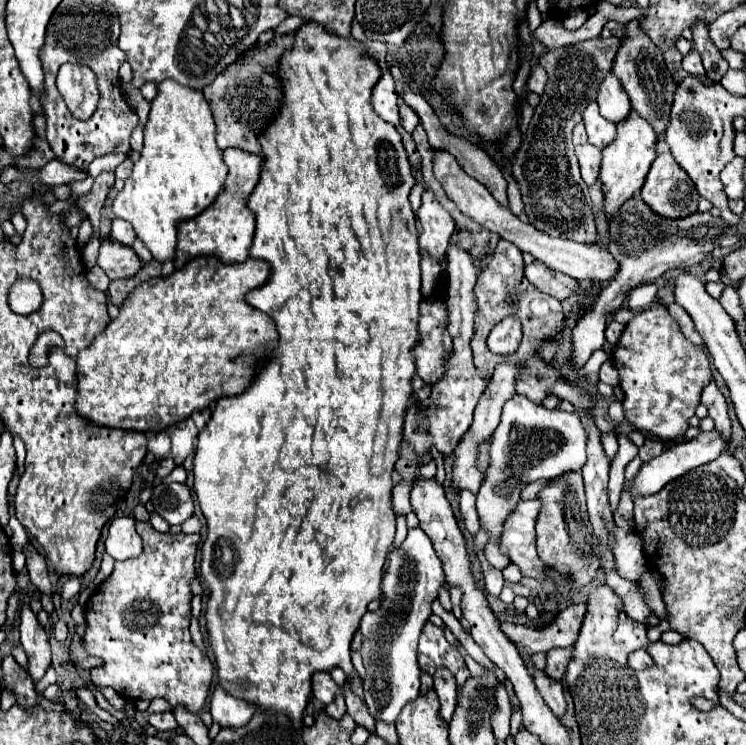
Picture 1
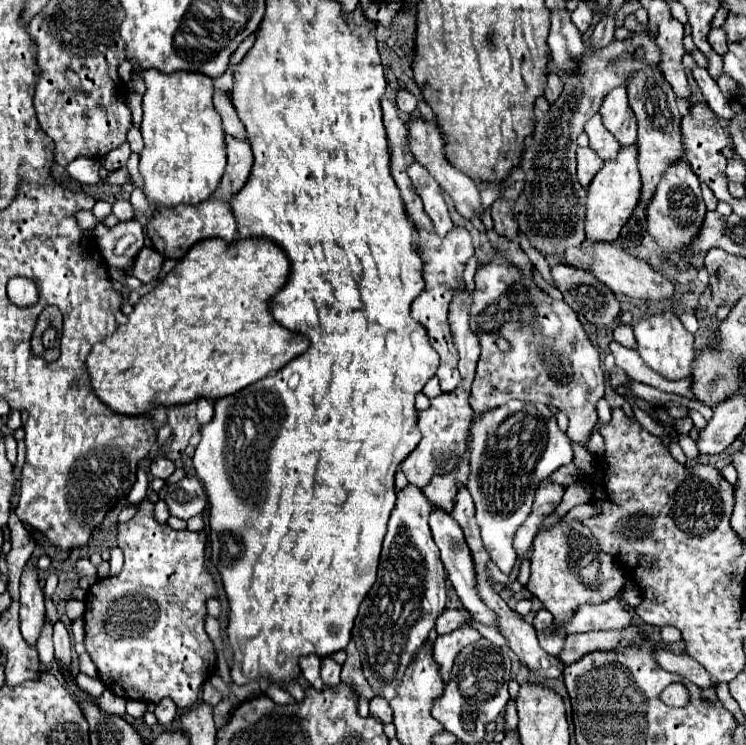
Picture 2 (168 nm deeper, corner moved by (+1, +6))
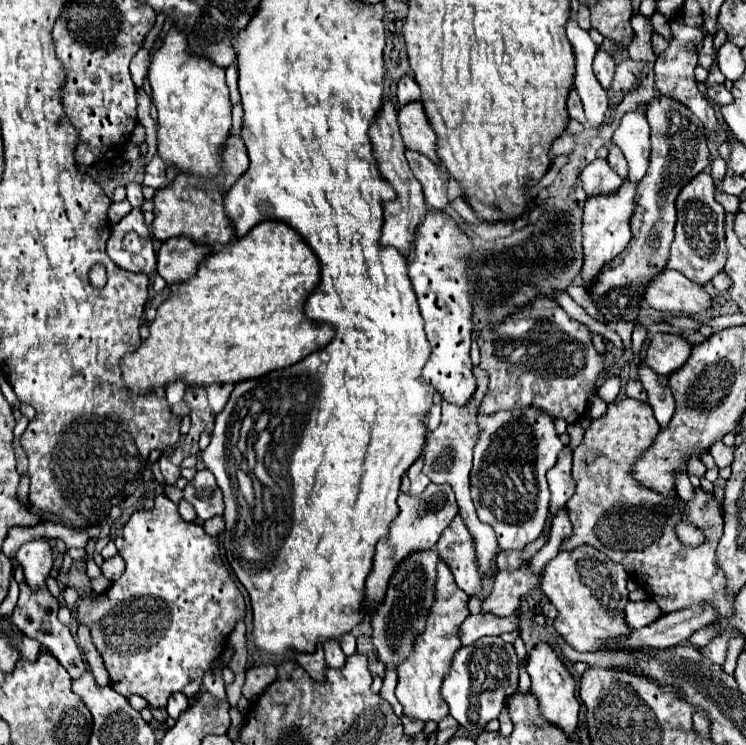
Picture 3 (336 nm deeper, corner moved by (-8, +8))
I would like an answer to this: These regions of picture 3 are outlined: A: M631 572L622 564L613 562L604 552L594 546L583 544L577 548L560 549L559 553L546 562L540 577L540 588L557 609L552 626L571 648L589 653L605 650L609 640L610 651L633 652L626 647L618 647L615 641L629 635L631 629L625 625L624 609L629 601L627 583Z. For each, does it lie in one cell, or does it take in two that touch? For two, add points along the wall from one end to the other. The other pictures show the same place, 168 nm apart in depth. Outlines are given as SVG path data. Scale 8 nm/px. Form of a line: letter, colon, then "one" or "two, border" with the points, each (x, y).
A: one

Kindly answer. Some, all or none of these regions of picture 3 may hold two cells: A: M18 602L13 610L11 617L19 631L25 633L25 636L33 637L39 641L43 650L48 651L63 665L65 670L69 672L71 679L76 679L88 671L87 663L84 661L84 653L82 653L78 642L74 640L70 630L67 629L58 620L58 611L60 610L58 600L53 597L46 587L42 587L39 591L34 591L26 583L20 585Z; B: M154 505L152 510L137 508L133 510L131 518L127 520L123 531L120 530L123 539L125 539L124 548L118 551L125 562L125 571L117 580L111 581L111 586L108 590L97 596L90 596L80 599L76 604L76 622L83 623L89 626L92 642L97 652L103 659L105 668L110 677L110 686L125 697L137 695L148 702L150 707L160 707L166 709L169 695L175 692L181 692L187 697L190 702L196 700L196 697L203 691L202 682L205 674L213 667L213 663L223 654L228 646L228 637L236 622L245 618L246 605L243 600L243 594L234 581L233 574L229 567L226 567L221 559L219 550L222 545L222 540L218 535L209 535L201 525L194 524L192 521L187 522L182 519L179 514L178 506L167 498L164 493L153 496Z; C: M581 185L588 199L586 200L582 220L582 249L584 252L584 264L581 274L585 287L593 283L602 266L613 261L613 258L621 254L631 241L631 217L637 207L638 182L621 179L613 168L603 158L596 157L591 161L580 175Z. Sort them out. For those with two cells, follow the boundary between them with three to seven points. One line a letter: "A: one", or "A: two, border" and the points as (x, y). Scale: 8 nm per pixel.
A: one
B: one
C: two, border (622, 179), (614, 191), (588, 197)

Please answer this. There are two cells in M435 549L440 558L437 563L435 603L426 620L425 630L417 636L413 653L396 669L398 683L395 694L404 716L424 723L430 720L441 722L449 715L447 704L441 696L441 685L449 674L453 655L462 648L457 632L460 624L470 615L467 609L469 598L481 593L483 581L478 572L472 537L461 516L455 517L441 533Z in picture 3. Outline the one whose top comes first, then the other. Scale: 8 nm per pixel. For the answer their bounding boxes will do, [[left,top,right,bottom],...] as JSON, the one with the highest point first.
[[435,516,483,597],[396,559,470,723]]

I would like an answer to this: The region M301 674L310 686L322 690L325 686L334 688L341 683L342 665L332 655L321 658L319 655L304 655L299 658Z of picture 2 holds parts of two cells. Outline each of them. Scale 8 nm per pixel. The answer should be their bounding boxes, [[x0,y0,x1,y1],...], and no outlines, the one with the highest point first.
[[299,655,325,690],[320,655,342,688]]

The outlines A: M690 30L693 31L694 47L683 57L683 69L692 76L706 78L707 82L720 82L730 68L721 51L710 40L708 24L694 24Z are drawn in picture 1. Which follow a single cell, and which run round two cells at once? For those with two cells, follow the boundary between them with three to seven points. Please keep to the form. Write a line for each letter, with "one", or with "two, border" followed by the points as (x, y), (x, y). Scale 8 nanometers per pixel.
A: two, border (693, 47), (700, 55), (705, 77)

